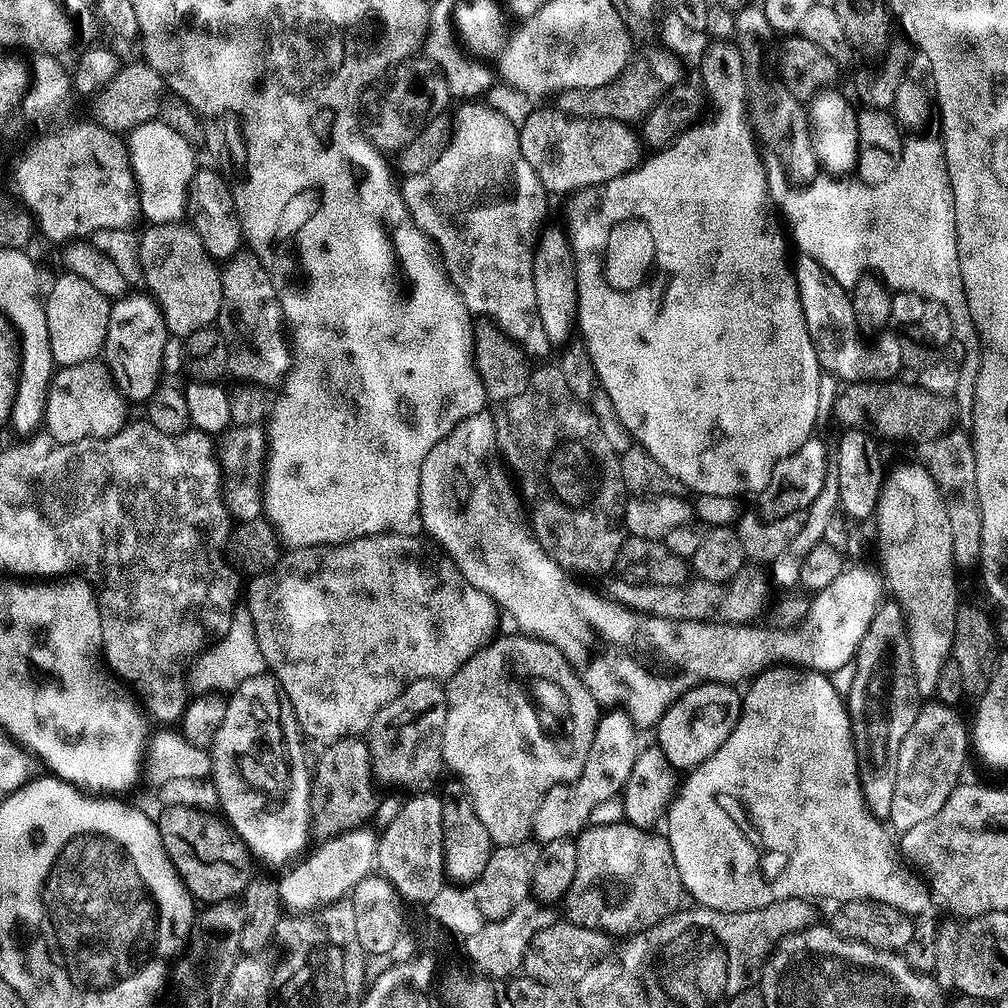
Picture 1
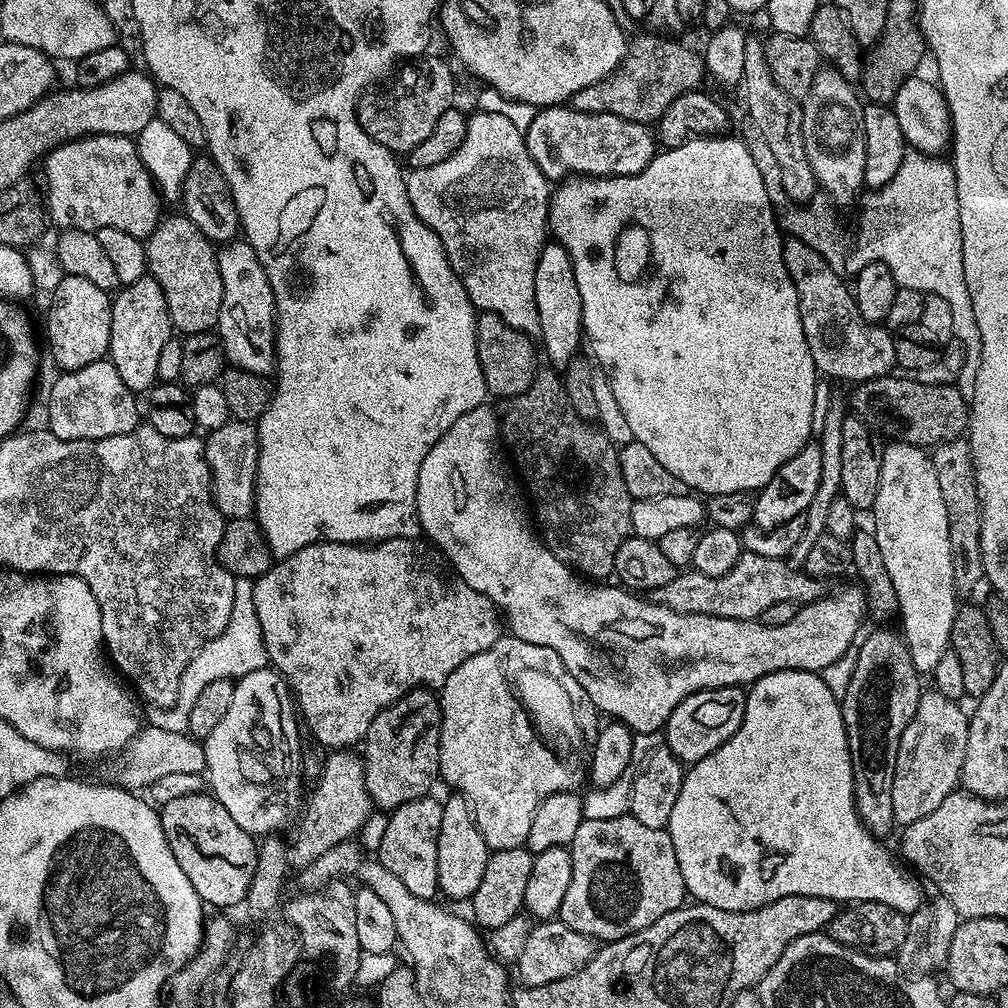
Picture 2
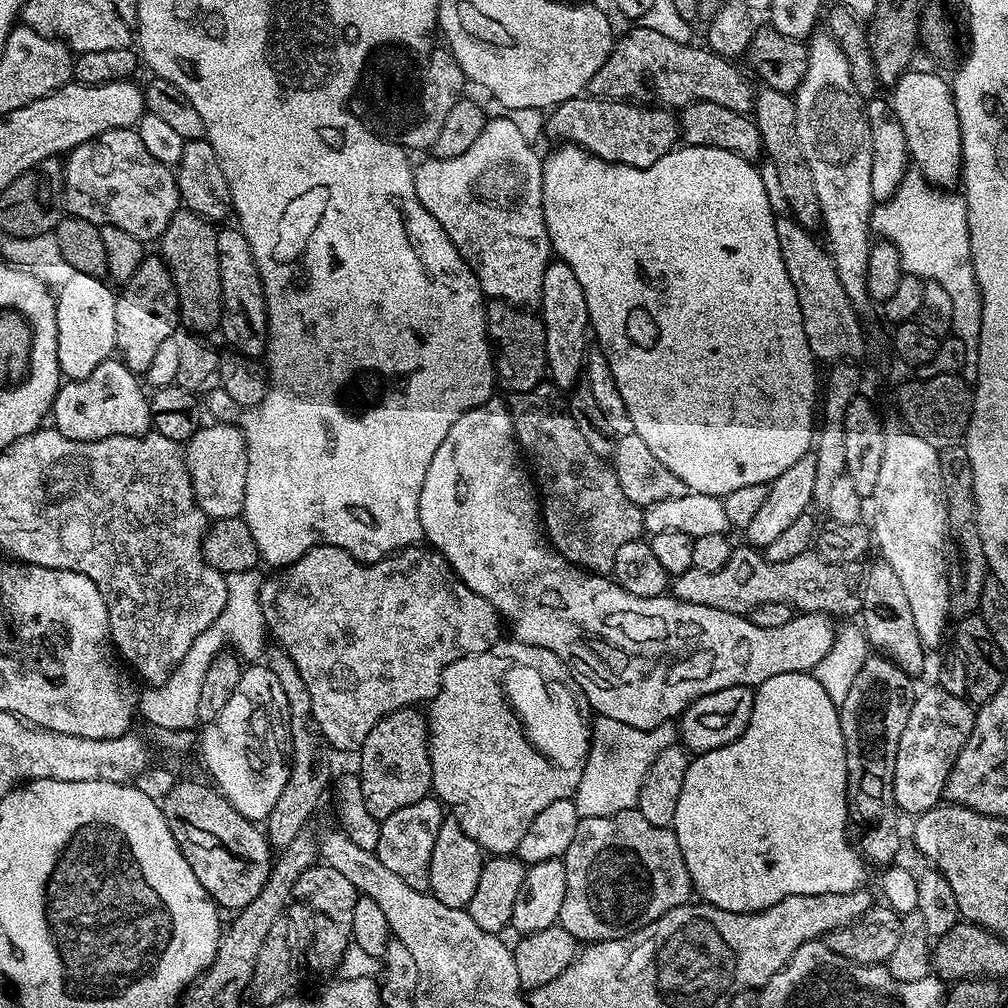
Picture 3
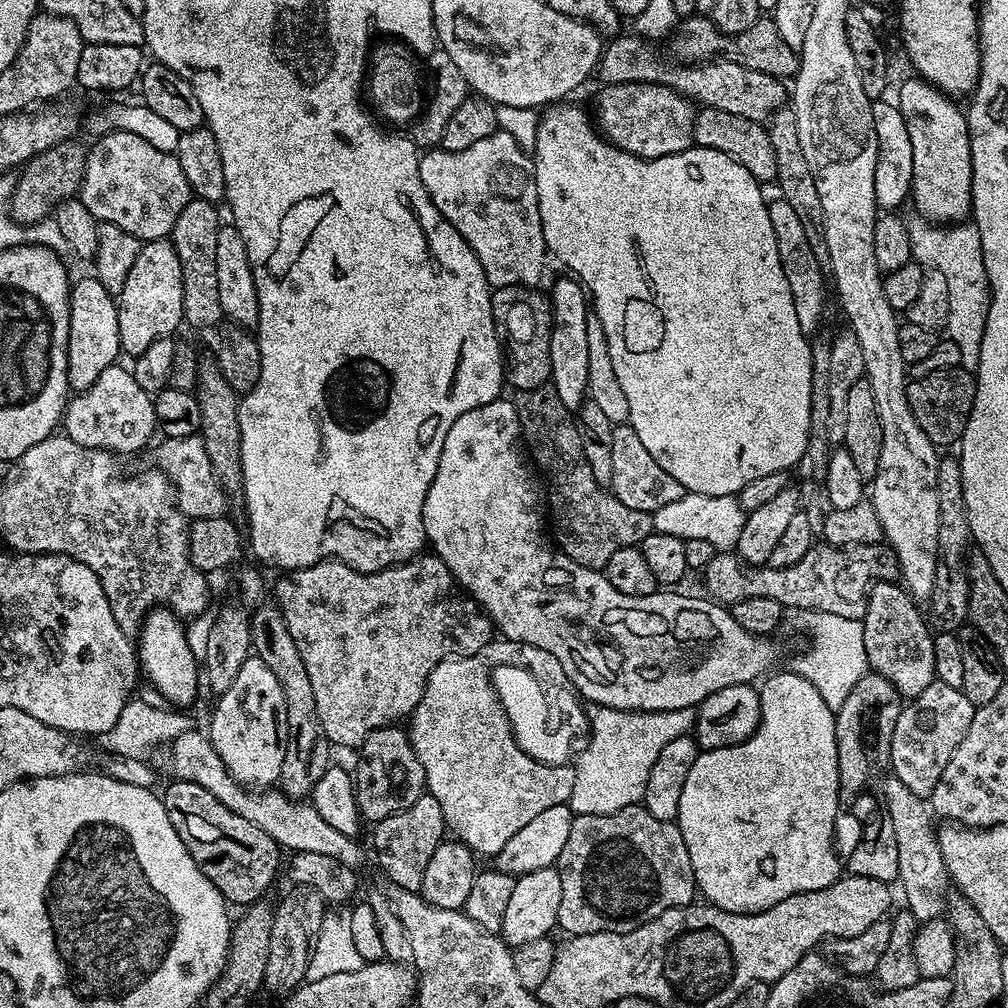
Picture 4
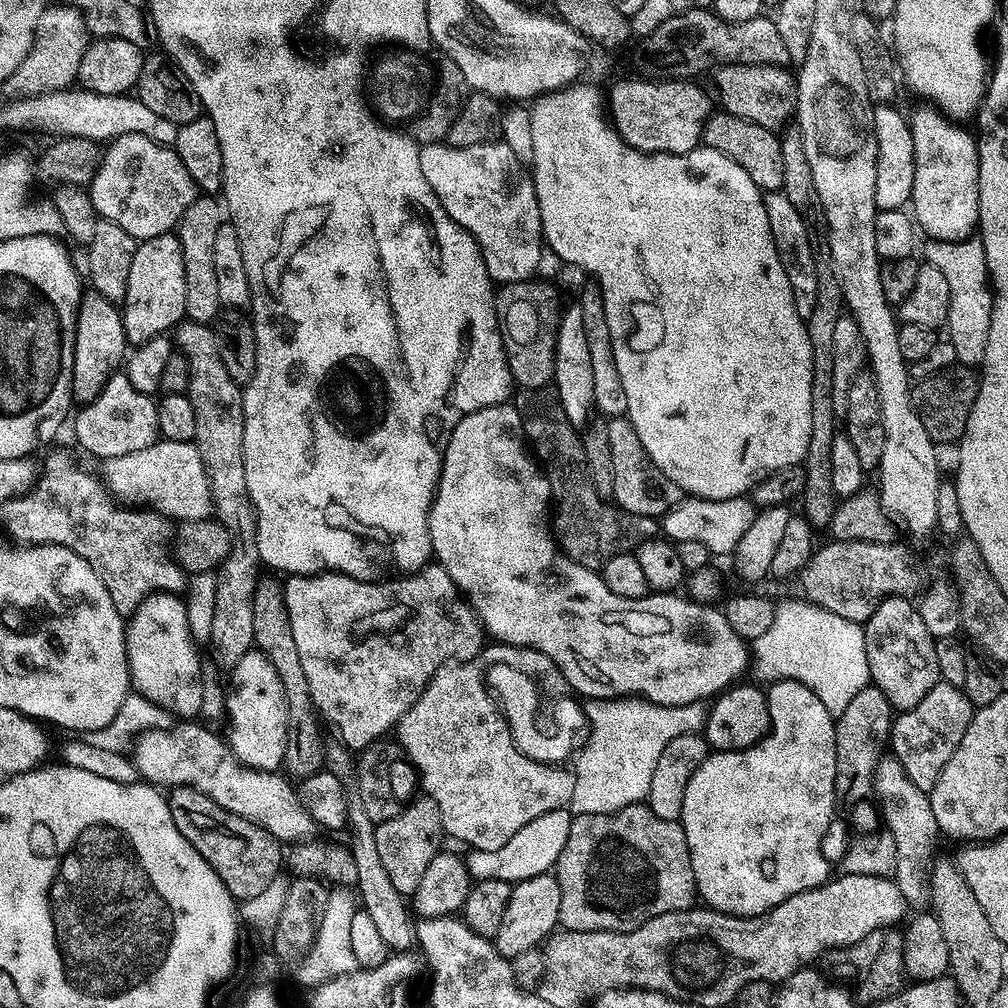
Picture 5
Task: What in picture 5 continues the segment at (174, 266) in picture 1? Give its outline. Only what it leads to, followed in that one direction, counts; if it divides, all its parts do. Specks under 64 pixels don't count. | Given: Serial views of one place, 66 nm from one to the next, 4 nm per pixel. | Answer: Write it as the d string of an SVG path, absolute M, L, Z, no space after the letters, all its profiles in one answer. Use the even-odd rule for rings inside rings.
M200 194L182 214L178 235L182 242L182 266L186 266L186 306L184 315L189 321L211 325L222 307L218 298L218 281L214 275L214 241L218 226L226 223L223 199L212 194Z

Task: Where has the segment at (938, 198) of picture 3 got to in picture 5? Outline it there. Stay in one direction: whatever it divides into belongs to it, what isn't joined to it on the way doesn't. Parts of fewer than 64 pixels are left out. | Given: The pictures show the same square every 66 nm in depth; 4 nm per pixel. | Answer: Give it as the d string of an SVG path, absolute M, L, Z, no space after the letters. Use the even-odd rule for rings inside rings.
M979 238L929 243L927 263L938 266L950 285L950 310L946 321L946 339L954 346L961 365L980 366L986 358L986 338L992 317L992 286L986 266L986 250Z

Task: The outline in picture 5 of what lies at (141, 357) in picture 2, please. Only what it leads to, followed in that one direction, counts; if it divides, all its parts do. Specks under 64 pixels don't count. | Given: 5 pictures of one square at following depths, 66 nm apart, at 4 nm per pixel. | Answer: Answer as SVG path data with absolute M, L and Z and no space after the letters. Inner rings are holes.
M175 231L158 234L158 238L150 238L137 243L134 262L130 262L130 278L126 282L126 294L122 301L124 317L124 333L128 344L135 346L171 333L185 319L186 306L186 266L182 266L182 242Z

